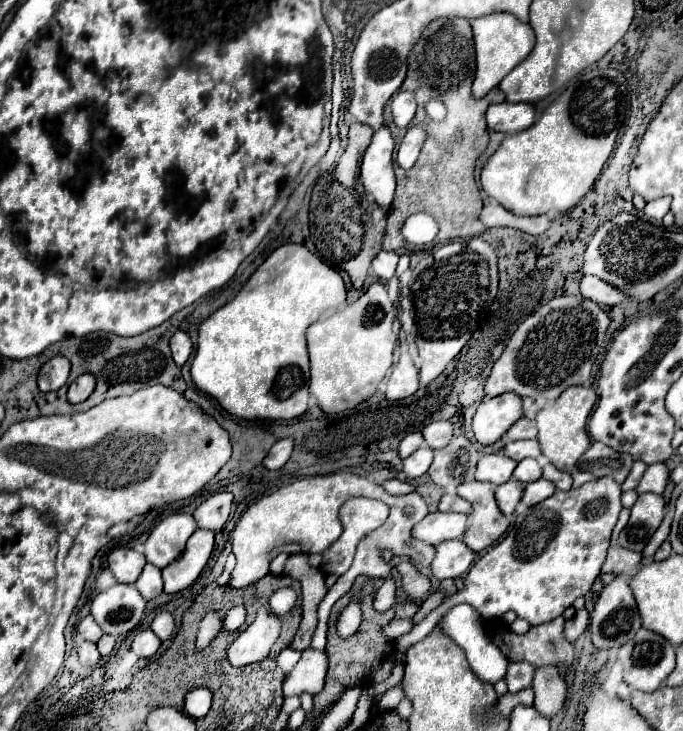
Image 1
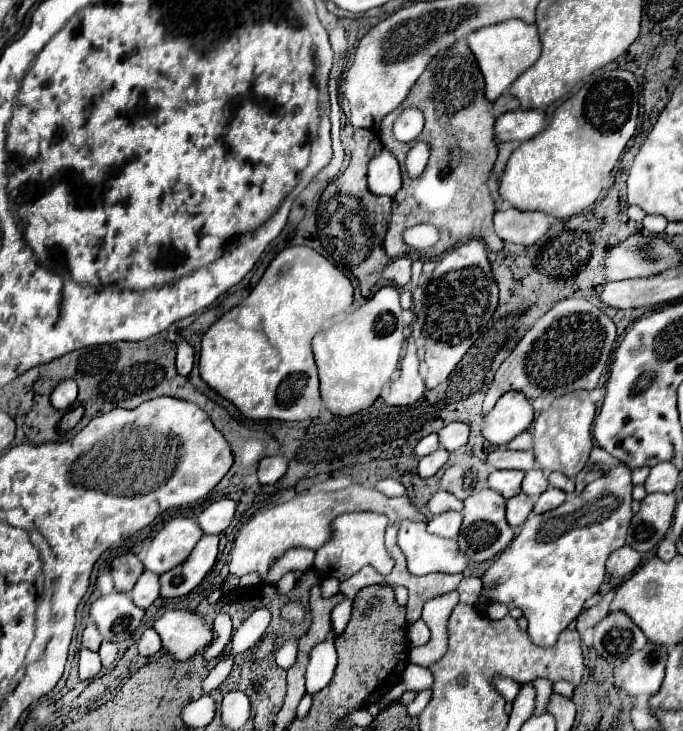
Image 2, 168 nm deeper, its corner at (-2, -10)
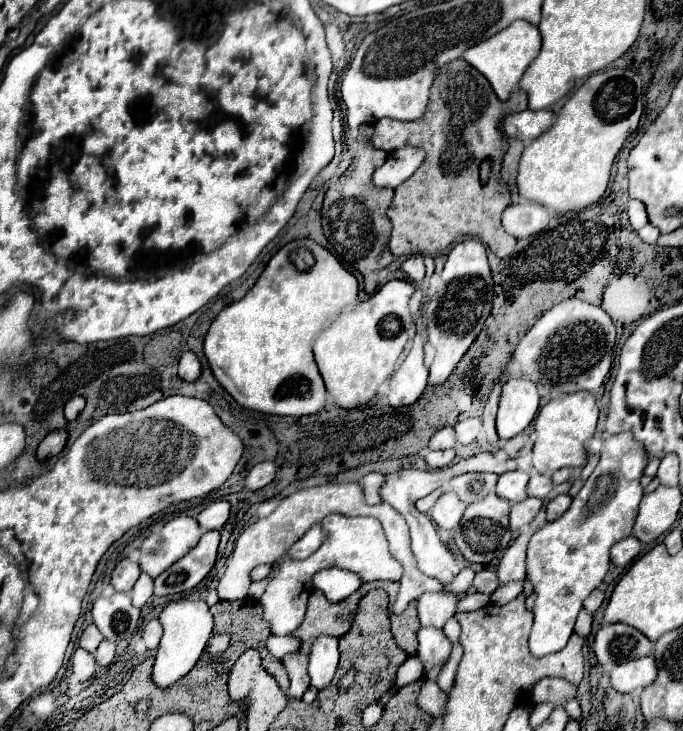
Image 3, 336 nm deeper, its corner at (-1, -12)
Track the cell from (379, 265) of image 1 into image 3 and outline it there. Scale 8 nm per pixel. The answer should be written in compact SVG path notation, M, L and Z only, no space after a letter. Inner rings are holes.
M411 256L403 262L403 272L409 276L411 282L421 282L425 278L425 264L423 264L423 256Z

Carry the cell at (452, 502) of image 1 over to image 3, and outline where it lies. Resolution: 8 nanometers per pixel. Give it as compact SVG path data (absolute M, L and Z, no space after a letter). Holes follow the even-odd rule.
M439 488L439 490L435 490L435 492L431 492L429 496L425 496L425 498L421 498L421 500L419 500L417 504L415 504L415 506L417 506L417 510L419 510L419 512L423 512L423 514L427 514L427 512L429 512L429 510L433 508L433 504L435 504L435 500L437 500L437 498L441 496L441 494L443 494L443 490Z

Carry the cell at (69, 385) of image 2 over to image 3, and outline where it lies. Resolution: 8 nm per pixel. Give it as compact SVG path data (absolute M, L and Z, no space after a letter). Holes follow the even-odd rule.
M73 396L67 404L65 404L65 418L69 420L69 422L73 422L77 416L79 416L79 412L85 408L85 400L83 400L83 396Z

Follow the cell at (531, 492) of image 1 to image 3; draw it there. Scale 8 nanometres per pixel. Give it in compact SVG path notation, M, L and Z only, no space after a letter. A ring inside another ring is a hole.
M561 494L555 500L549 502L547 506L547 520L557 520L563 512L567 512L567 508L571 506L571 496L569 494Z

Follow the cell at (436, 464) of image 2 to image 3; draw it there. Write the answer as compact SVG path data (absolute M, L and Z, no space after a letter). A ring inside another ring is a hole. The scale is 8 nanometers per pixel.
M451 448L451 450L429 450L429 452L425 454L425 460L427 460L427 464L429 464L433 470L449 466L449 464L453 462L453 458L455 458L455 450L453 450L453 448Z

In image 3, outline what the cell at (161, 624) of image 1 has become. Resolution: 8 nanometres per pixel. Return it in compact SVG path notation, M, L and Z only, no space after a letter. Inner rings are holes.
M175 600L163 608L163 612L159 614L159 620L161 620L165 632L163 632L161 644L155 654L153 682L159 688L169 688L197 664L199 656L203 654L203 650L213 634L213 616L211 616L205 600Z

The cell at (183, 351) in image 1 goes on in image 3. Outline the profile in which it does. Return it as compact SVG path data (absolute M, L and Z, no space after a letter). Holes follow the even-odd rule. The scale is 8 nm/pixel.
M183 352L179 360L179 376L187 382L195 382L201 376L201 362L193 352Z

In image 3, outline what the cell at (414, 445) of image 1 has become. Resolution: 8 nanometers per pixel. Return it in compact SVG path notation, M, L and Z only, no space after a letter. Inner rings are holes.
M443 428L439 430L431 442L429 442L429 448L431 450L447 450L447 448L453 448L457 444L457 438L455 438L455 430L453 428Z

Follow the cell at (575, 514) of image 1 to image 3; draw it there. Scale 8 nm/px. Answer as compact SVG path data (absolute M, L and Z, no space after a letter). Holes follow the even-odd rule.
M631 432L613 434L603 442L599 464L587 478L569 510L555 522L537 530L527 548L527 576L537 592L535 622L529 636L529 650L535 656L561 650L573 634L573 624L585 598L595 590L609 570L609 548L631 534L643 488L639 484L649 458Z

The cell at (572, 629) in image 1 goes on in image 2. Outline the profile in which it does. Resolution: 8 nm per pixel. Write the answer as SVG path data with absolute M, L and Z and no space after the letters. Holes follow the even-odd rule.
M610 590L608 594L604 594L604 596L602 596L602 600L600 600L596 606L592 606L592 608L588 608L588 610L580 612L580 616L576 618L576 620L578 620L576 630L582 634L586 628L590 628L590 626L598 624L598 622L604 618L604 610L606 610L606 614L610 612L610 602L612 602L612 598L614 598L614 592Z

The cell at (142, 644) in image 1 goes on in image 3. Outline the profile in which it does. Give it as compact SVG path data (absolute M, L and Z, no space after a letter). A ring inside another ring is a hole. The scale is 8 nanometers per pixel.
M157 618L149 620L147 626L145 626L145 630L143 630L143 640L145 640L147 648L151 648L151 650L157 648L161 636L163 636L163 626L161 626L161 622L159 622Z

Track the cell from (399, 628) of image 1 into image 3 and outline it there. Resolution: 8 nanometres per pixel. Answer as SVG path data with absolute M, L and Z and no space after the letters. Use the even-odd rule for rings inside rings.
M421 628L419 630L419 658L425 664L425 670L429 672L433 666L443 666L449 660L453 644L443 634L443 630L437 628Z

